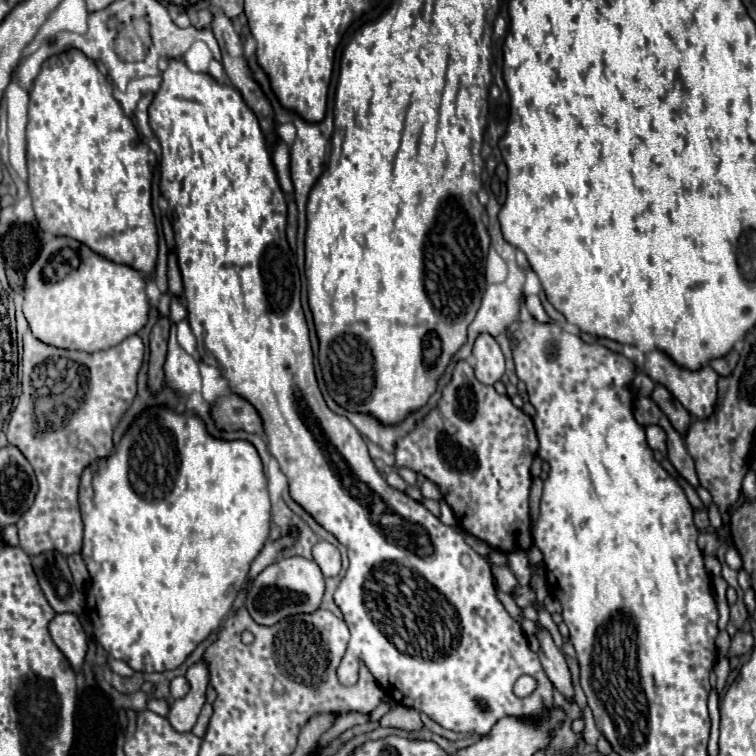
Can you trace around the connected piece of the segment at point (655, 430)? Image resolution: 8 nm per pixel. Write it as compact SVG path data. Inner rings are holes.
M648 426L646 428L646 440L648 440L648 446L652 450L658 450L658 452L666 452L666 434L660 426Z

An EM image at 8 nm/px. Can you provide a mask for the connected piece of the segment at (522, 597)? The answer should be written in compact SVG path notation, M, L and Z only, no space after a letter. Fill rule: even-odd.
M520 586L520 588L516 588L514 600L516 600L516 604L518 604L520 608L530 606L530 604L536 600L536 592L534 592L530 586Z

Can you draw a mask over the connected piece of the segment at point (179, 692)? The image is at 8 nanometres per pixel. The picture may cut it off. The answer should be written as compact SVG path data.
M178 676L178 678L174 678L174 680L170 682L170 696L172 696L174 700L184 698L184 696L188 694L188 690L190 690L190 682L188 682L186 676Z

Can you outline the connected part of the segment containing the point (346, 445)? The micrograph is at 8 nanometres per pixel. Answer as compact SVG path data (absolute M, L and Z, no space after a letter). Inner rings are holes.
M170 60L168 68L162 72L162 78L164 78L164 82L162 82L160 90L156 92L154 102L150 106L150 126L152 126L156 138L162 146L160 188L164 192L164 198L168 198L168 216L170 216L170 222L174 228L176 256L178 256L178 266L180 266L182 280L184 280L184 298L186 299L186 308L188 308L188 320L190 320L192 334L196 336L200 360L208 366L218 368L220 374L228 380L230 390L234 394L238 394L240 398L248 400L258 410L262 424L264 424L268 450L278 460L280 470L288 478L290 496L322 528L326 528L330 534L334 534L338 538L338 542L348 548L350 566L348 566L348 572L342 578L342 582L338 584L336 594L334 594L334 602L342 610L344 620L346 620L350 634L352 634L350 644L348 644L348 652L342 658L337 670L340 683L344 685L355 684L359 678L360 664L358 662L364 662L366 668L370 670L370 674L374 676L374 680L380 684L380 688L390 698L394 698L398 704L404 704L408 708L414 708L418 712L428 714L442 728L448 728L454 732L476 732L476 734L484 736L504 716L540 722L546 716L546 712L552 710L554 688L552 688L548 676L544 674L544 668L538 660L538 654L530 650L528 640L526 640L520 624L510 618L510 614L506 612L506 608L498 600L494 578L492 578L492 568L488 566L488 562L464 540L464 536L456 530L456 526L442 524L420 502L412 500L406 492L392 488L384 480L384 476L378 472L378 468L374 466L374 462L368 454L368 446L366 446L364 438L358 434L358 430L344 416L336 416L326 406L326 402L322 398L322 392L318 388L316 374L314 374L314 356L312 356L312 348L310 348L310 340L308 340L308 326L306 326L306 318L304 318L302 304L300 304L300 274L298 274L294 252L290 250L288 240L286 240L286 200L284 200L284 192L278 184L276 170L274 170L274 164L270 160L270 152L266 148L264 134L260 130L260 124L258 124L254 112L244 104L244 100L242 100L240 92L236 92L236 88L222 86L204 72L194 74L180 60ZM522 674L530 674L538 682L538 688L528 698L516 698L512 692L514 682Z

